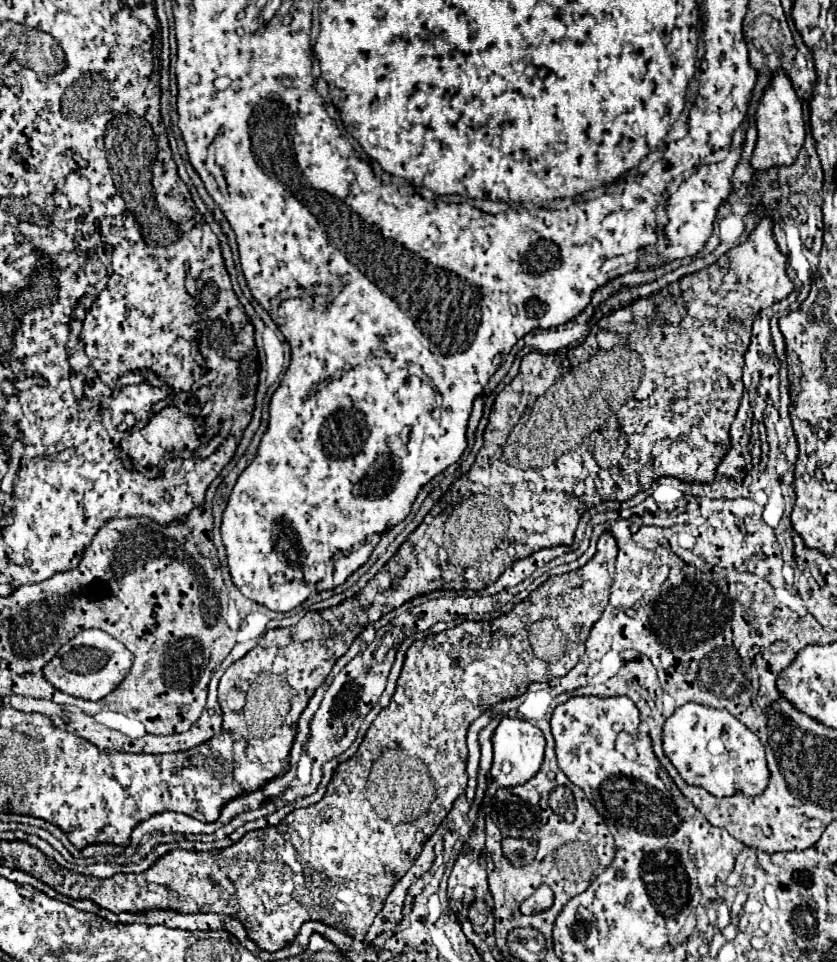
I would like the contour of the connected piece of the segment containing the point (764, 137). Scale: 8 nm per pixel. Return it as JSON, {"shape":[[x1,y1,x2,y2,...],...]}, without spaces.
{"shape":[[776,72,772,84,764,92,758,112,756,112,756,124,758,124,758,142,754,148,750,164,754,170,768,170,773,166,790,166,794,162,804,144,807,128,804,128,802,120,802,104,796,98,796,92,784,72]]}

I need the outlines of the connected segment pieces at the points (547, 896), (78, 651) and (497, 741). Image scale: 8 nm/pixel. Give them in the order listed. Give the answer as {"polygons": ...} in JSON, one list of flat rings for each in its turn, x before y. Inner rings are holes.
{"polygons":[[[546,884,541,885,535,893,520,904,522,914,534,914,536,910,552,906,552,890]],[[82,630,72,640,68,640,60,648,60,652,44,666,44,678,54,688,70,696,84,700,100,700,124,680,132,662,132,652,104,630]],[[502,718,492,734,492,744,494,744,494,758,492,758,490,776,498,788,506,788,506,786,524,784,538,772,544,758,546,742,540,728,536,728,532,722,520,718]]]}

